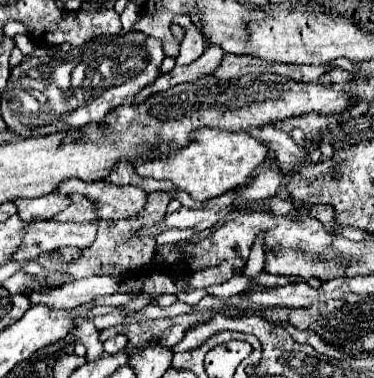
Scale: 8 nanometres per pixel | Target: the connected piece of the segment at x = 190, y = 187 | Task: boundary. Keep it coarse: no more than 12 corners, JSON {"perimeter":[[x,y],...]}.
{"perimeter":[[201,129],[167,159],[137,159],[195,201],[243,189],[267,161],[251,133]]}

